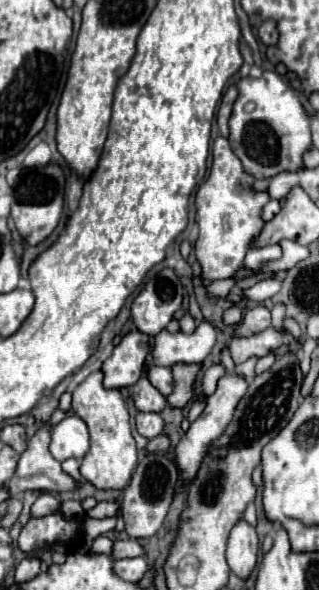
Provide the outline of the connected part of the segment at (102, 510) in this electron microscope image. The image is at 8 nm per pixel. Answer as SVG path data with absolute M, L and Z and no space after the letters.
M116 499L116 503L110 503L110 501L100 501L94 509L90 509L86 515L88 517L94 517L94 519L104 519L104 517L110 517L110 515L116 515L120 509L120 499Z

